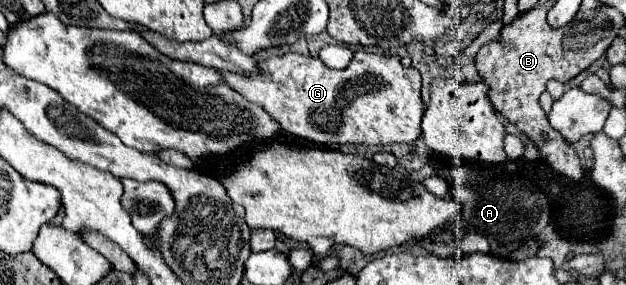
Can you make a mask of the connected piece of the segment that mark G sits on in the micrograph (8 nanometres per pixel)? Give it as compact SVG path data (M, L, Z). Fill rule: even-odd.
M357 51L351 65L341 71L329 69L321 57L305 57L297 53L271 57L259 65L261 75L257 75L257 79L245 79L245 75L225 75L225 83L229 83L233 91L245 95L249 103L257 103L261 109L265 109L283 133L313 141L317 145L413 143L421 135L421 75L413 67L403 67L399 57L381 57L375 53Z

